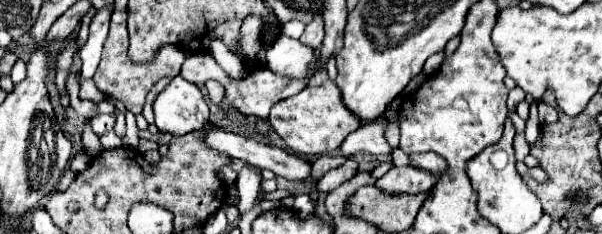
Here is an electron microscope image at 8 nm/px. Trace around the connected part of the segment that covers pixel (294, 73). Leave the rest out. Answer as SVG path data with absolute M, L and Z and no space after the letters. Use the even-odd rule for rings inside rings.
M280 35L270 49L266 51L268 69L288 77L304 77L308 67L316 63L316 55L312 47L302 45L298 39L290 39Z

